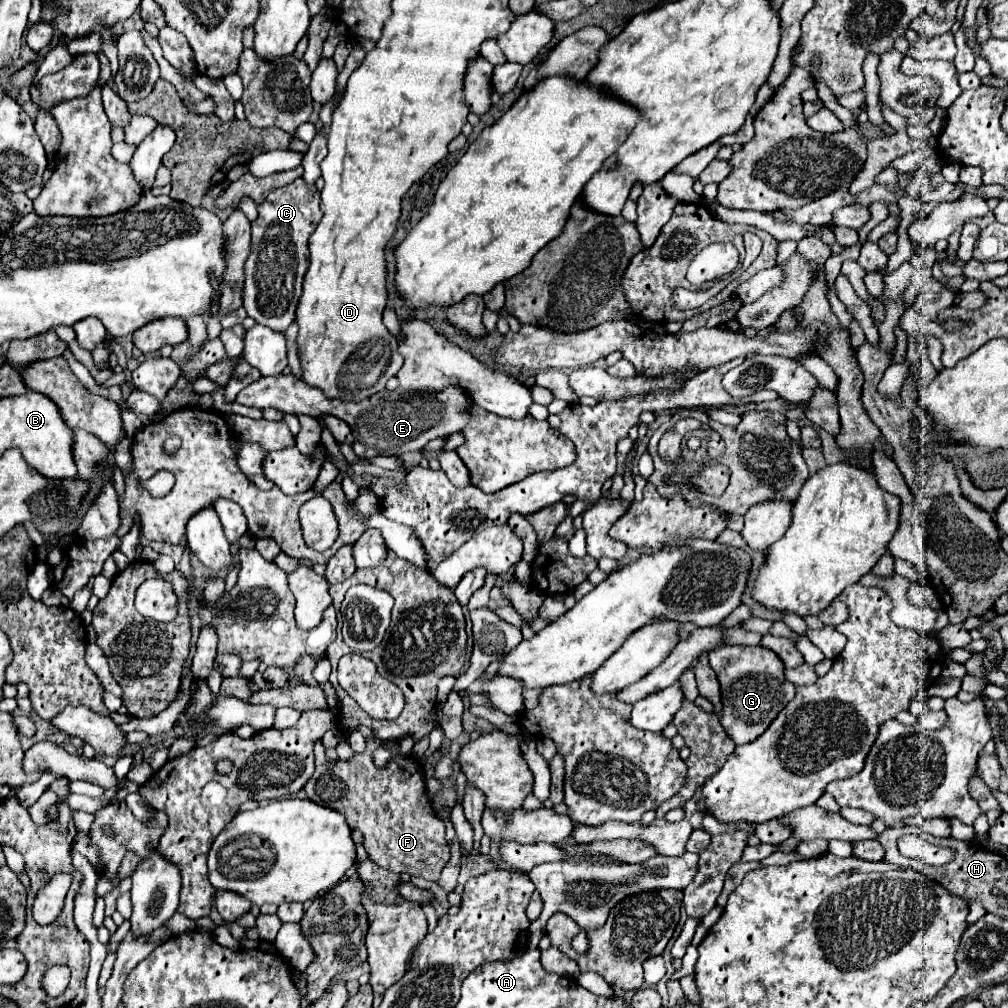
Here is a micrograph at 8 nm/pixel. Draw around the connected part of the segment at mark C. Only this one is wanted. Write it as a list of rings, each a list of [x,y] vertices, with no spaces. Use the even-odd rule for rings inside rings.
[[[302,178],[270,192],[258,206],[258,218],[252,222],[252,248],[246,260],[244,308],[258,324],[284,332],[296,318],[298,300],[302,296],[302,280],[308,270],[308,238],[322,220],[320,192]]]

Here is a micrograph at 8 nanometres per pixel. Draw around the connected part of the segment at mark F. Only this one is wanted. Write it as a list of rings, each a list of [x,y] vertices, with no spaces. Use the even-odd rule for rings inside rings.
[[[368,738],[366,750],[354,754],[350,760],[330,760],[322,744],[314,746],[314,756],[316,770],[304,786],[306,796],[316,804],[342,812],[346,822],[364,834],[364,848],[378,866],[396,874],[408,872],[410,876],[436,882],[450,858],[450,848],[446,842],[446,826],[430,806],[432,802],[426,792],[420,760],[412,754],[402,756],[400,742],[382,742],[376,738]],[[380,746],[392,750],[392,758],[386,766],[376,766],[372,758]]]

